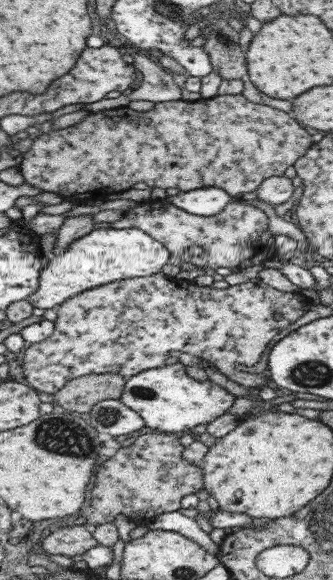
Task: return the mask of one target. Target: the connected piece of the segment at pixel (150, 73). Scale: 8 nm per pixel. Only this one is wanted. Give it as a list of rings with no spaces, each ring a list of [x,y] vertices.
[[[133,53],[132,56],[134,60],[132,65],[143,76],[141,86],[137,90],[122,93],[118,98],[105,98],[91,104],[86,103],[82,110],[89,113],[114,110],[128,106],[133,100],[149,100],[153,103],[182,100],[182,90],[174,83],[171,72],[145,55]]]

